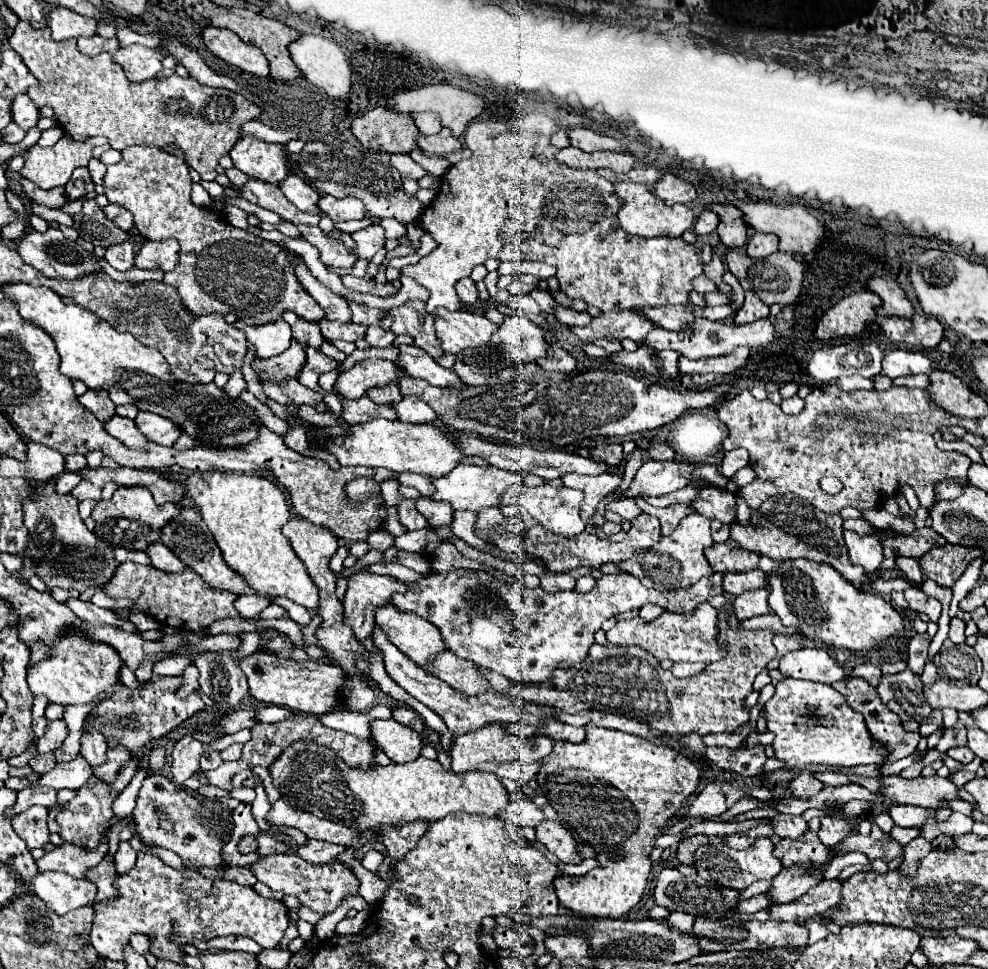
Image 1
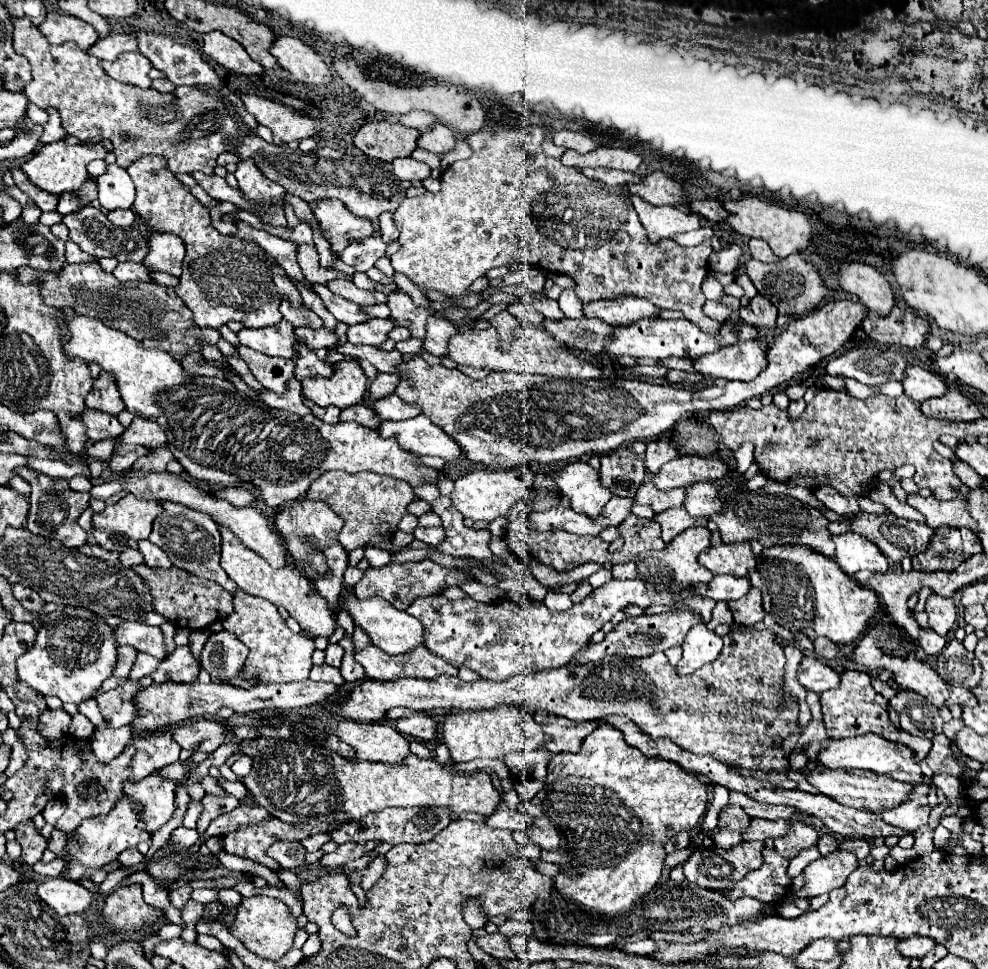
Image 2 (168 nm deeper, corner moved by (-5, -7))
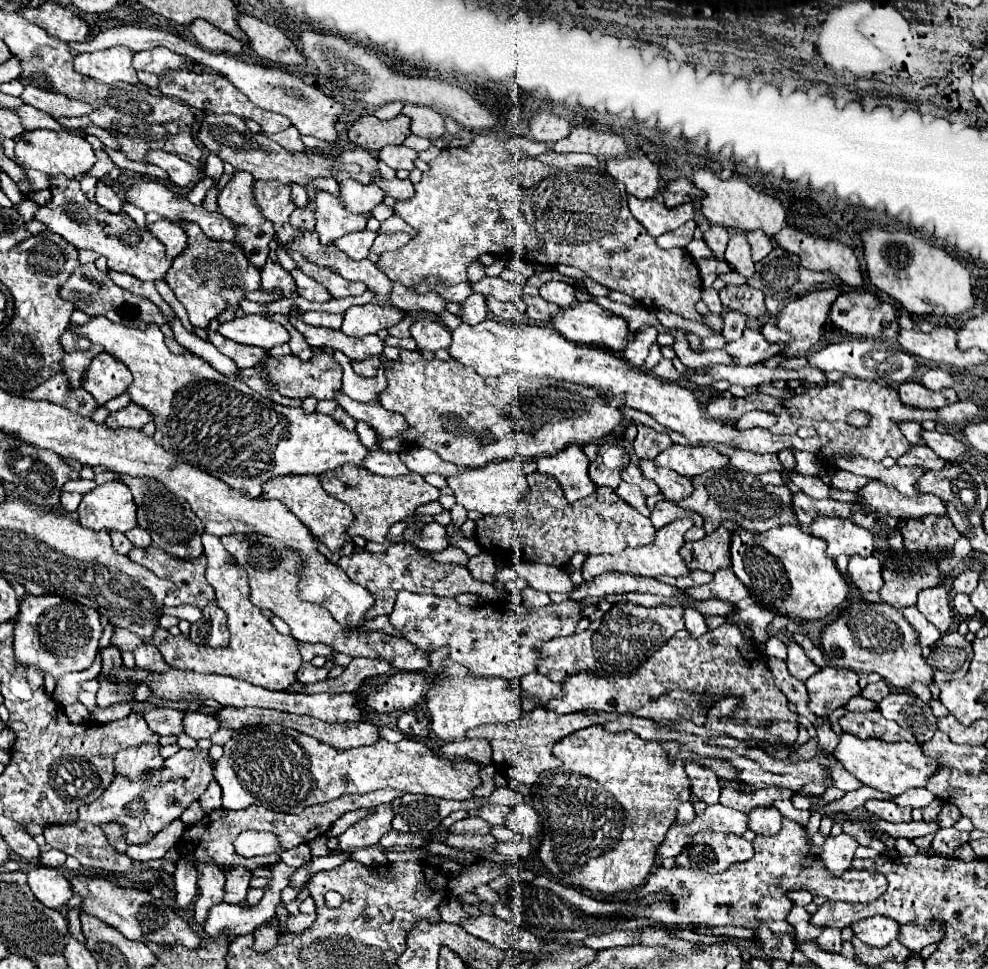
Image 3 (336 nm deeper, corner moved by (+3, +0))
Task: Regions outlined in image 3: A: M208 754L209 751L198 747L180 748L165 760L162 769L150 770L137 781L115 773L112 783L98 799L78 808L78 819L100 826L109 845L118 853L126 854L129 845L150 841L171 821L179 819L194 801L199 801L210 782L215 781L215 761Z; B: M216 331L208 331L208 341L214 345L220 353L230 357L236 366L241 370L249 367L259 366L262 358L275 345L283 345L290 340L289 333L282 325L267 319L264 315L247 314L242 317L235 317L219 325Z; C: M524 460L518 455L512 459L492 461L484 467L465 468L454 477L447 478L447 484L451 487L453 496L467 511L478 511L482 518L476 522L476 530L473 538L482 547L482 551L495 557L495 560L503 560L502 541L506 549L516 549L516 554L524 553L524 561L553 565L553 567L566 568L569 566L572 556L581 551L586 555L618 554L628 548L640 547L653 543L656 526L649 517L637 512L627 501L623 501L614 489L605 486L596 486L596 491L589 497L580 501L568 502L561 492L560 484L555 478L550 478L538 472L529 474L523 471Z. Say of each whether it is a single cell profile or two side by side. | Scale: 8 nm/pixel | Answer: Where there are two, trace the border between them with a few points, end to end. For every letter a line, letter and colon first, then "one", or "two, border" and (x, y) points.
A: two, border (98, 825), (105, 822), (118, 821), (124, 828), (124, 837), (129, 844)
B: two, border (217, 332), (235, 342), (259, 346), (266, 352)
C: two, border (527, 476), (528, 492), (517, 505), (512, 515), (485, 514), (483, 516)

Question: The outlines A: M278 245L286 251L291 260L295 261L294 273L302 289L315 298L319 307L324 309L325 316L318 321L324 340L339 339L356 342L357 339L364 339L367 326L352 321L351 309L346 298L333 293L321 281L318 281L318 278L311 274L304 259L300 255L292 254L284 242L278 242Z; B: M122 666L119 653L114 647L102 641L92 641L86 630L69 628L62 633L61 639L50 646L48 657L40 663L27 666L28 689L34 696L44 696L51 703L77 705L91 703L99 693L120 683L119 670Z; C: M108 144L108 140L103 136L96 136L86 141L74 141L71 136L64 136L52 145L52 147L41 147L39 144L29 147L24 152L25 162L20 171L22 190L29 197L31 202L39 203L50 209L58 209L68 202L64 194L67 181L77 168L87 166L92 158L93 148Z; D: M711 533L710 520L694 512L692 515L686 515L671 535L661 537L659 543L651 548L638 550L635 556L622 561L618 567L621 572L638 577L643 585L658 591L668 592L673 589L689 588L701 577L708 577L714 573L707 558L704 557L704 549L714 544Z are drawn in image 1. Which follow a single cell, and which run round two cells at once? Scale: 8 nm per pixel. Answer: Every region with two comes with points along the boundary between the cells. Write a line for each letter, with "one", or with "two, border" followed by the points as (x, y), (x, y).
A: two, border (324, 318), (338, 320), (351, 321)
B: one
C: two, border (21, 178), (25, 177), (44, 189), (53, 188), (58, 185), (63, 186)
D: one

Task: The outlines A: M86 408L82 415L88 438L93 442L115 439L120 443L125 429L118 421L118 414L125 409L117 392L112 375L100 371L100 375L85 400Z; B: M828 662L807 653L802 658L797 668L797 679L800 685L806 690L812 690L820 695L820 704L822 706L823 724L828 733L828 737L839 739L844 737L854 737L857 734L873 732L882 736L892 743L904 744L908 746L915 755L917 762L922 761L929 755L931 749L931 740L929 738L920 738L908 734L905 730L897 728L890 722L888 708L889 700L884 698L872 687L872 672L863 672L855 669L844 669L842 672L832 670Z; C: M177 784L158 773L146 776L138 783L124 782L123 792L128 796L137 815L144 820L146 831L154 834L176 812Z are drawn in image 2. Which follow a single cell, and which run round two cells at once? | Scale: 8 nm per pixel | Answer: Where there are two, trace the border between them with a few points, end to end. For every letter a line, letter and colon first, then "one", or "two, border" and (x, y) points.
A: two, border (86, 407), (104, 411), (117, 417)
B: two, border (841, 672), (839, 684), (819, 694)
C: one

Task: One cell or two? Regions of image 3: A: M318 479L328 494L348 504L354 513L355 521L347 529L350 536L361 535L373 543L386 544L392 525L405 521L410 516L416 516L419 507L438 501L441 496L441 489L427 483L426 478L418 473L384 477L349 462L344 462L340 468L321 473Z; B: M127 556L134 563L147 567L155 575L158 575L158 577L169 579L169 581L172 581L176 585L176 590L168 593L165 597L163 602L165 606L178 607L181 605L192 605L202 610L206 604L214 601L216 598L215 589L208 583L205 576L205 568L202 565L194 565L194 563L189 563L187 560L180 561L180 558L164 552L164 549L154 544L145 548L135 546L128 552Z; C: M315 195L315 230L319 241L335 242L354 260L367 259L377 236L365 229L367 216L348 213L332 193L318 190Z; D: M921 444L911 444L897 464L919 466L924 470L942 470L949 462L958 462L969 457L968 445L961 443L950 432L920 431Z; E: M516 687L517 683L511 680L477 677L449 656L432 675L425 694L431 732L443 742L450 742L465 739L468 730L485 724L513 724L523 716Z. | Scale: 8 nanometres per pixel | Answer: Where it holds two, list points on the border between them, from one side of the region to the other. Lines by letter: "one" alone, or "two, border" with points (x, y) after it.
A: one
B: one
C: two, border (364, 227), (362, 230), (347, 232), (334, 241)
D: two, border (922, 442), (937, 456), (948, 462)
E: one

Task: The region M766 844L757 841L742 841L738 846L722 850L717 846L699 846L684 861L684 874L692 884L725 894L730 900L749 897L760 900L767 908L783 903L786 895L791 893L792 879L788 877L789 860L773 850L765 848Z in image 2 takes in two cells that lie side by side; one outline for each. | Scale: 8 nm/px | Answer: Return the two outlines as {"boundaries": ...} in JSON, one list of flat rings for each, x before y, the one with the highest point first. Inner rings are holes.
{"boundaries":[[[742,841,738,846,729,848,729,850,722,850,717,846,699,846,694,852,691,852,688,860,684,861,684,874,686,879,692,884,698,884,701,888,708,888,716,891,728,889,736,882,743,880,749,872,753,872,760,868,763,863,762,852,766,844,757,841]],[[765,848,762,852,763,863,760,868,749,872,743,880,720,890,730,900,749,897,760,900,767,908,783,903,786,895,791,893,792,879,788,877,789,860,786,860,773,850]]]}

